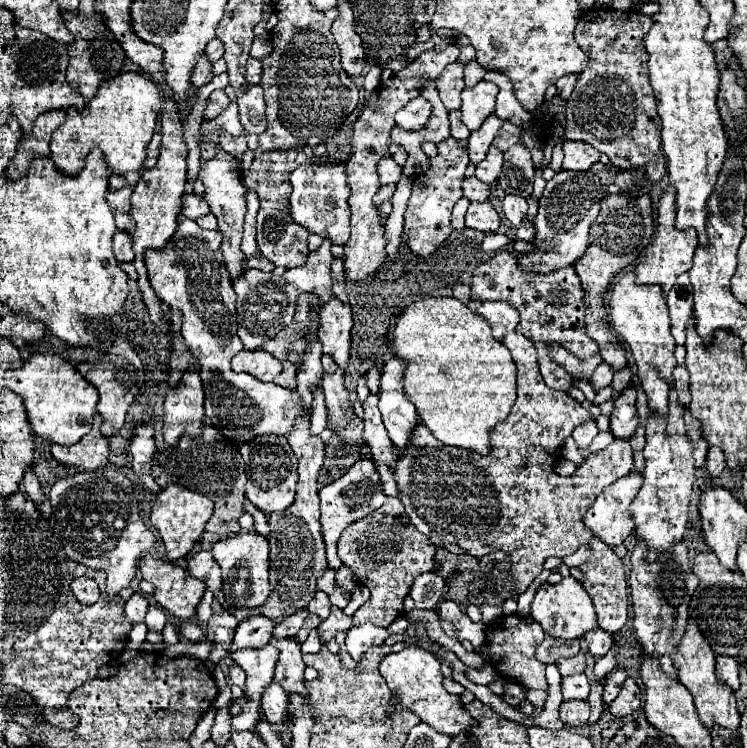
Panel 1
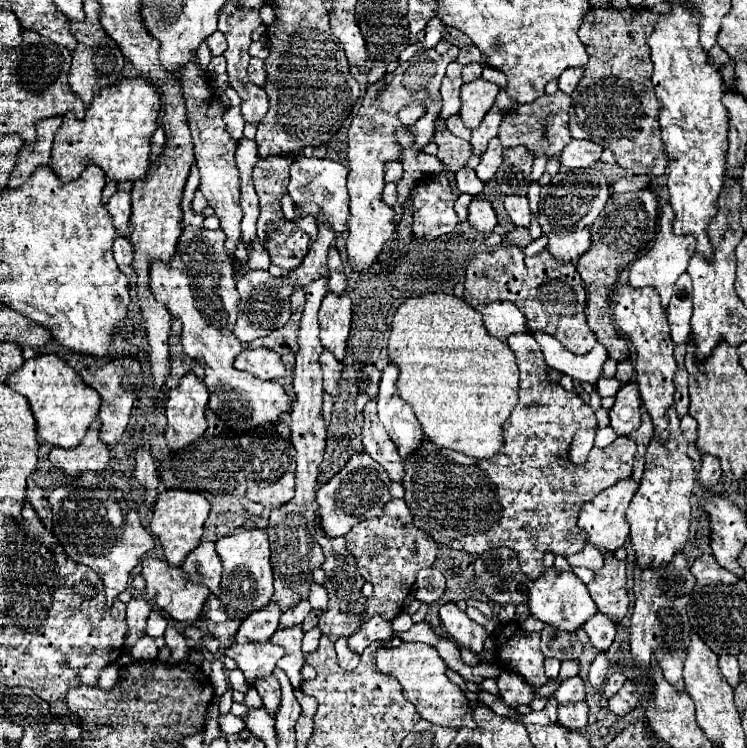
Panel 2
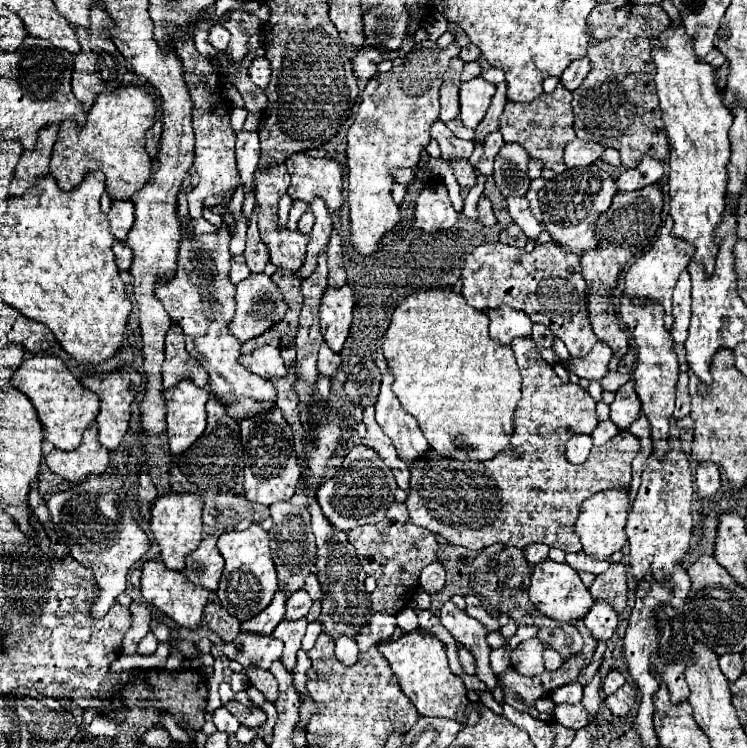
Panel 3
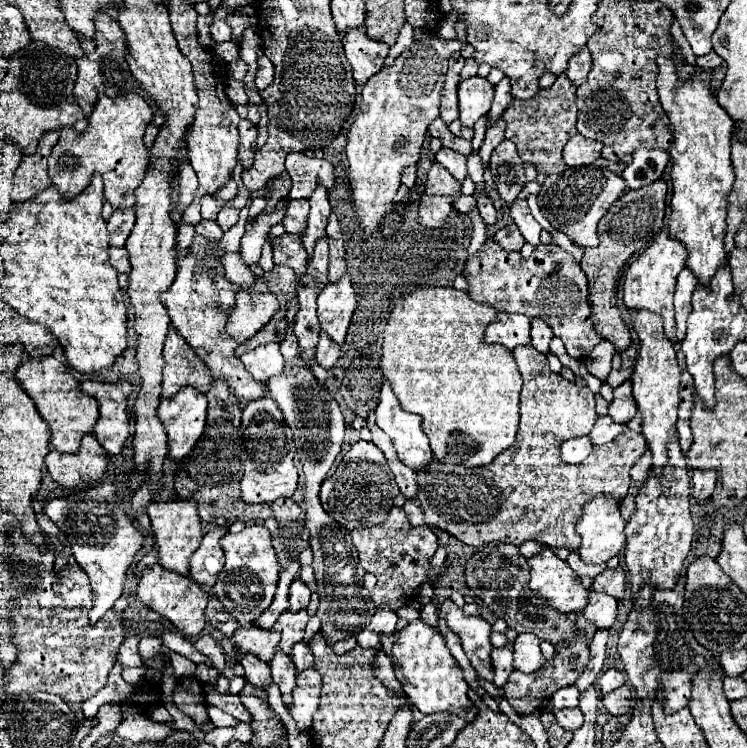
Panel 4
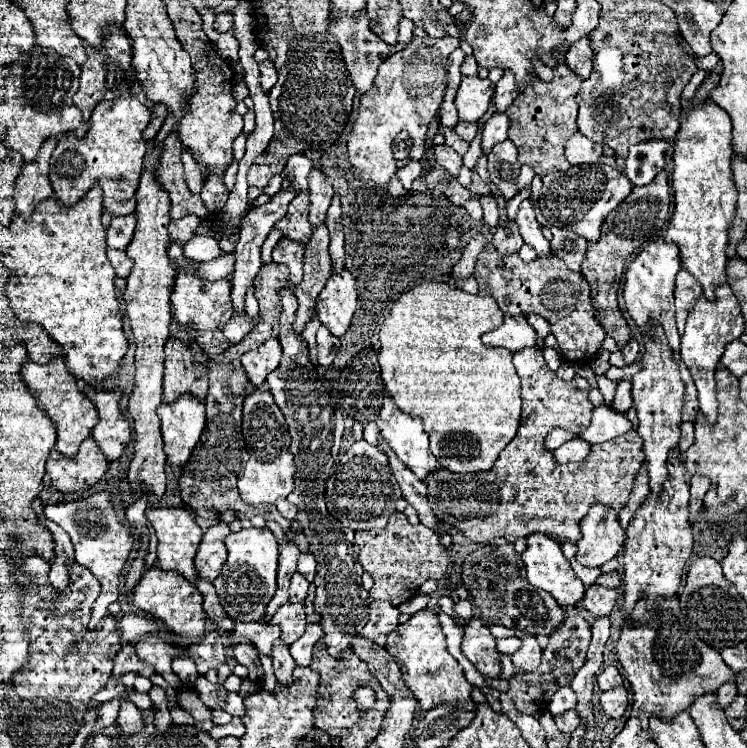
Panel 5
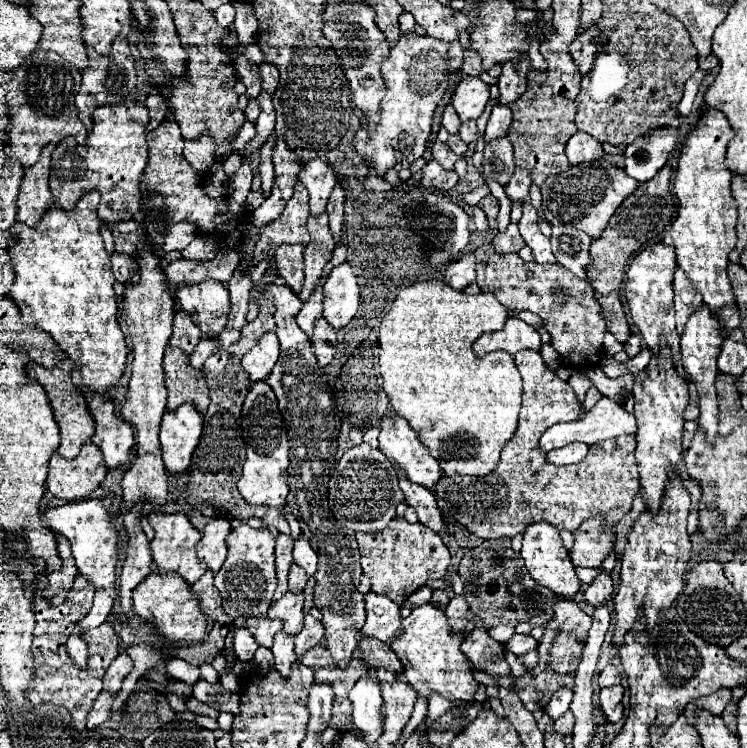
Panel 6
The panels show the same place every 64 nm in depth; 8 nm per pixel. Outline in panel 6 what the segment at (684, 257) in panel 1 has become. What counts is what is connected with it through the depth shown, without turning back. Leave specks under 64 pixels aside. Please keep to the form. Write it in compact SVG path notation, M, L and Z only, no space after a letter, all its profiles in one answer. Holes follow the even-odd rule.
M652 244L646 246L630 264L628 272L626 272L626 284L624 284L624 292L626 292L626 300L628 300L628 308L630 308L630 316L634 318L634 324L638 326L642 338L646 340L648 348L652 354L658 352L658 342L664 336L670 344L672 350L672 358L680 358L680 336L676 332L676 324L674 324L674 312L672 312L672 280L674 280L674 270L676 270L676 254L674 254L674 246L666 246L666 244Z

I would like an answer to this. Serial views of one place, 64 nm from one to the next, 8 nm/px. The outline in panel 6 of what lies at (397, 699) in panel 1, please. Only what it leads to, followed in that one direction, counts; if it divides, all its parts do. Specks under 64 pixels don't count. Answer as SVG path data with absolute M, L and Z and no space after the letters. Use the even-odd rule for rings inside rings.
M434 604L418 606L410 612L408 618L402 620L402 630L404 632L400 636L392 638L390 648L400 658L406 680L416 690L416 694L428 700L430 692L436 692L436 694L444 696L446 700L472 702L472 696L474 696L478 684L472 678L470 660L460 652L460 644L462 644L464 636L450 634L444 610L436 608Z

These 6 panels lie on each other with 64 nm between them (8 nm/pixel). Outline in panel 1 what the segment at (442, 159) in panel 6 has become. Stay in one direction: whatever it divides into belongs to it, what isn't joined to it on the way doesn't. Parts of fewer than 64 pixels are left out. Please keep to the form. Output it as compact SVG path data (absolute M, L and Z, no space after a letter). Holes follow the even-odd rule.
M464 178L462 180L462 190L464 190L464 198L468 198L470 202L486 202L490 196L490 186L472 178Z

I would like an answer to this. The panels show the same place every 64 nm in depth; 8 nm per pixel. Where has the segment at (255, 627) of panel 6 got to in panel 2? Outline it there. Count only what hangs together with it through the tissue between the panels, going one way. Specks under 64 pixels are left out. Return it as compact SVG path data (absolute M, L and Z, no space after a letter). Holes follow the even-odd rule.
M250 642L250 644L234 644L228 650L219 648L214 656L219 658L224 654L236 660L236 664L244 672L248 684L254 686L256 680L266 678L274 672L274 666L282 658L284 650L280 646L274 646L272 642L264 642L264 644Z

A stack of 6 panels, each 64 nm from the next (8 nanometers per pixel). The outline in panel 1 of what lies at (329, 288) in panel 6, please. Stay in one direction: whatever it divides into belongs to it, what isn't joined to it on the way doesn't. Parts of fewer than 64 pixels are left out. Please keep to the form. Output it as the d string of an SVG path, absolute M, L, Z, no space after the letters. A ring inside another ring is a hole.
M332 298L320 310L320 328L318 340L322 352L332 356L332 360L346 370L350 362L350 330L352 330L352 308L350 304Z

